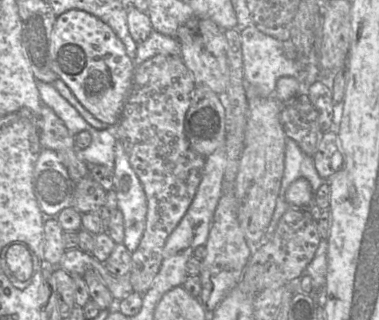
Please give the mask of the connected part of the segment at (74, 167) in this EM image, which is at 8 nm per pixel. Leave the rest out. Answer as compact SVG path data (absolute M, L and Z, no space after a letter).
M44 104L41 109L40 143L42 149L57 152L74 183L90 175L87 163L77 156L75 136L69 132L54 110Z

